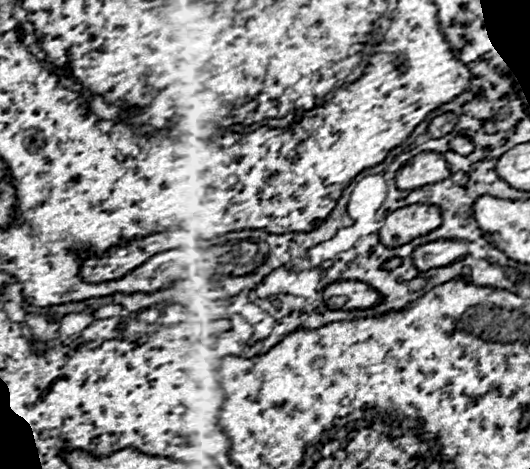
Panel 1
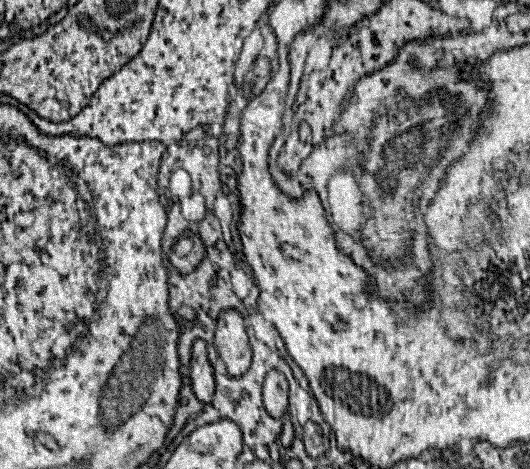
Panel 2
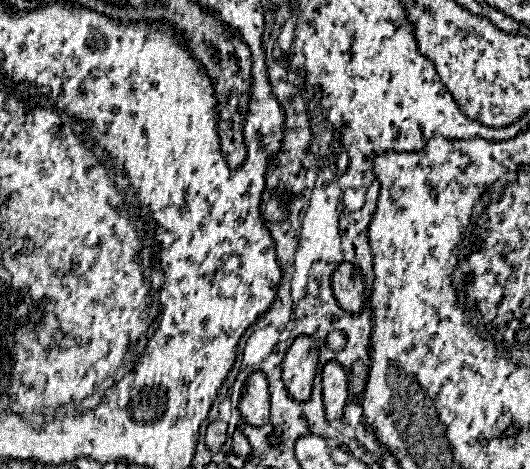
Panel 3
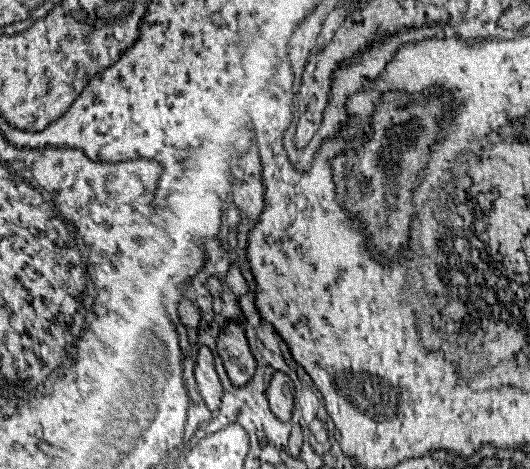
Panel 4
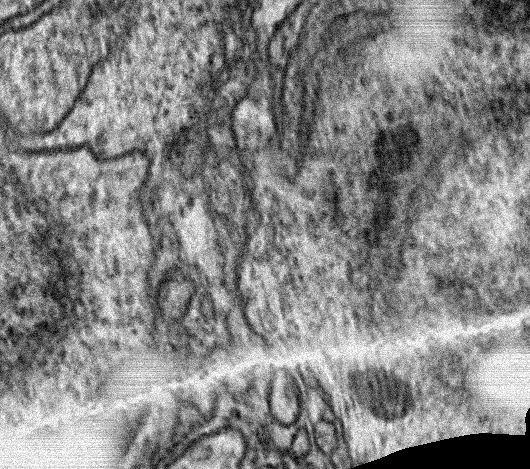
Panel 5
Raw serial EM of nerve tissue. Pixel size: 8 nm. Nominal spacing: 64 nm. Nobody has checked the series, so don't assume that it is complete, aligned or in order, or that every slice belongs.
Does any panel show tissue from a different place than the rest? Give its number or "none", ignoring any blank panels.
none

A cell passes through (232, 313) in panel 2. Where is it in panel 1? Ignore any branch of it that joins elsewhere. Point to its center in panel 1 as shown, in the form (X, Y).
(399, 227)

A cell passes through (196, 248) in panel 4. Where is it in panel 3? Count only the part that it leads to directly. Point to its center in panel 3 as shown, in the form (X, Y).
(346, 281)

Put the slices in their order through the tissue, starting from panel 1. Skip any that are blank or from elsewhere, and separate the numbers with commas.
1, 3, 5, 4, 2

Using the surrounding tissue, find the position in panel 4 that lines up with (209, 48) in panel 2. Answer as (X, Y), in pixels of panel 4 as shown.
(212, 52)

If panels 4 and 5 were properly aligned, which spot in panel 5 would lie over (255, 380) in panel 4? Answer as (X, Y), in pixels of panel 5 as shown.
(257, 382)

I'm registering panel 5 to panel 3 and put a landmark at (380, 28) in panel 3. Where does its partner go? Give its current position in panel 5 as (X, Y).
(141, 29)

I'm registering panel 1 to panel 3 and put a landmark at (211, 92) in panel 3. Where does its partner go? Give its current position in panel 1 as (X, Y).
(113, 232)

